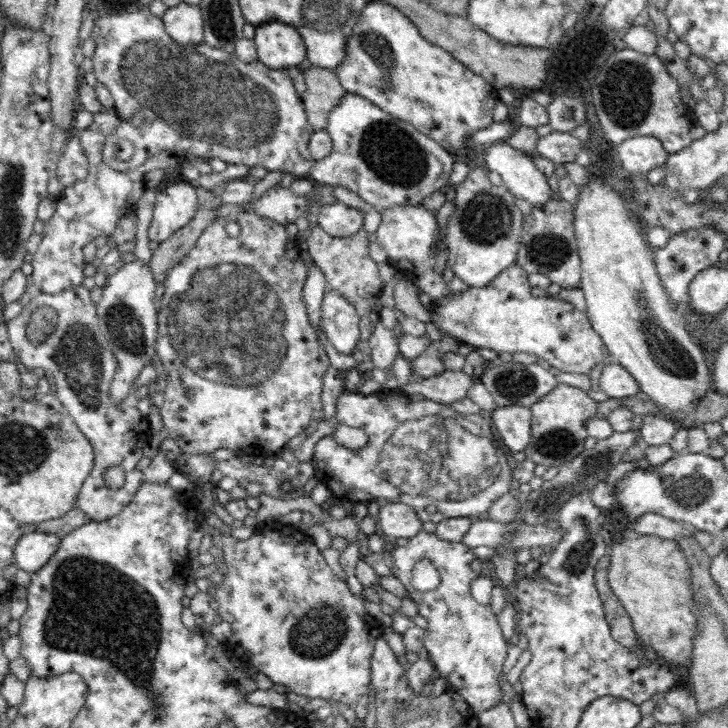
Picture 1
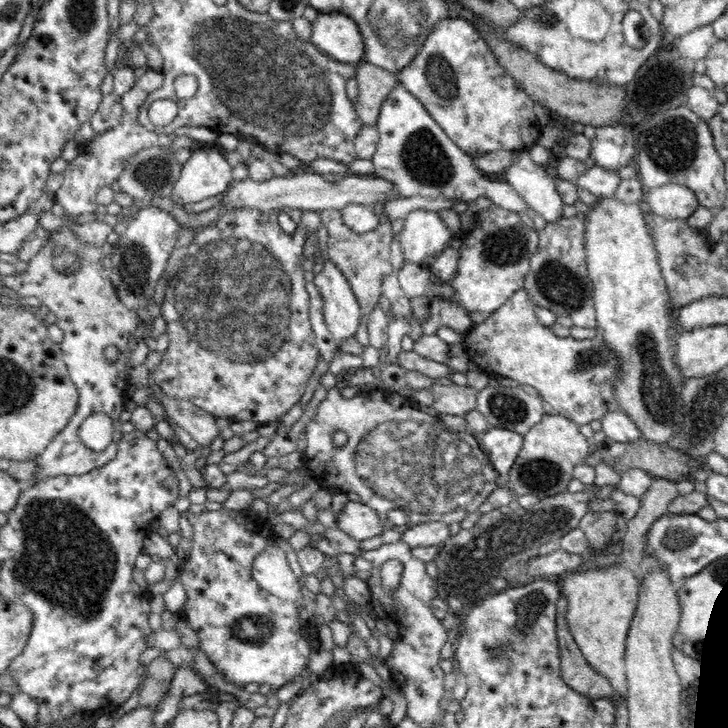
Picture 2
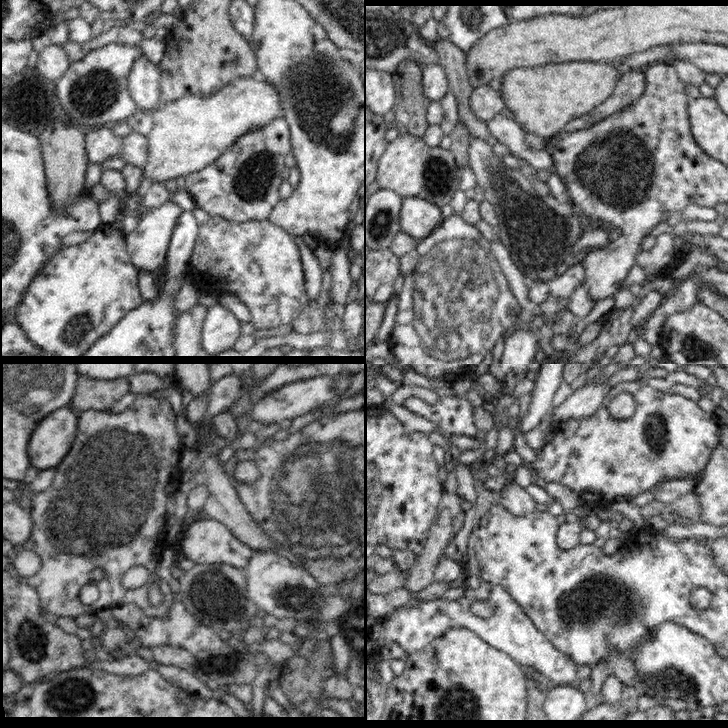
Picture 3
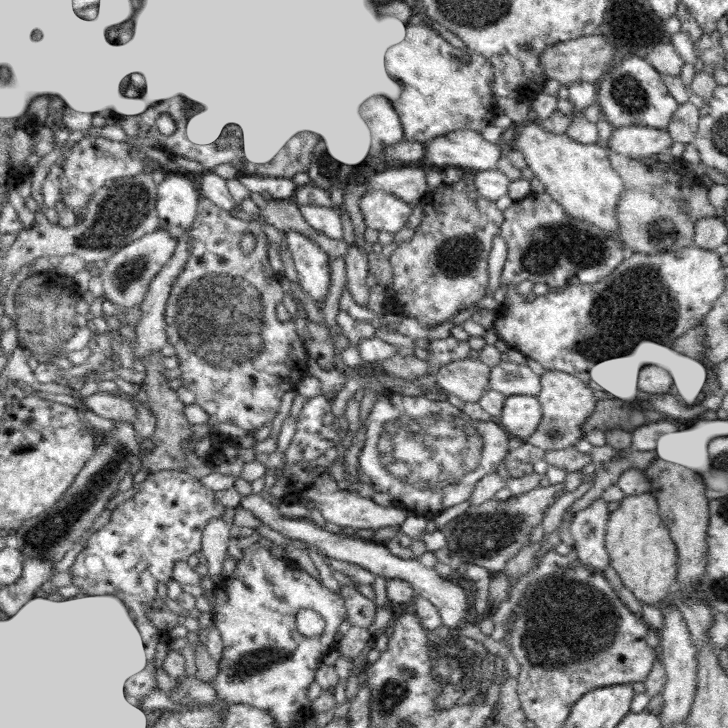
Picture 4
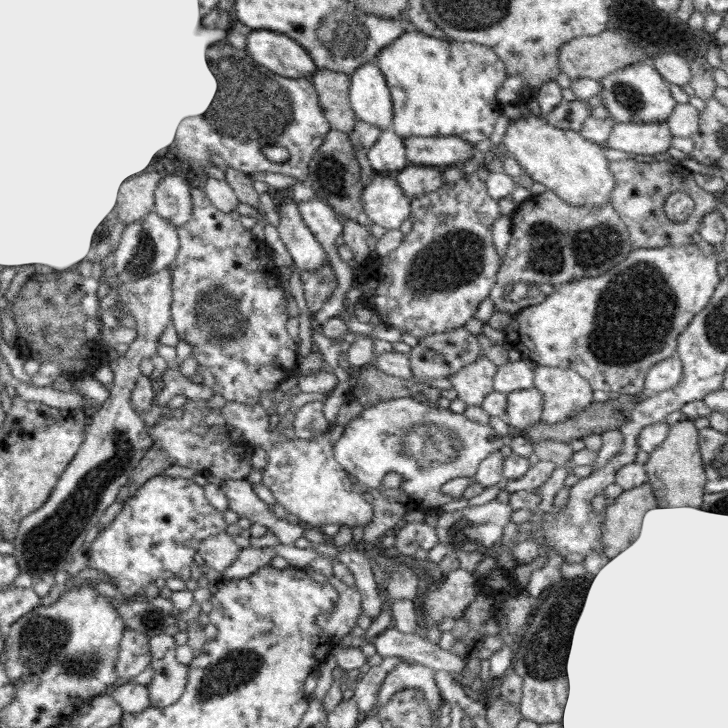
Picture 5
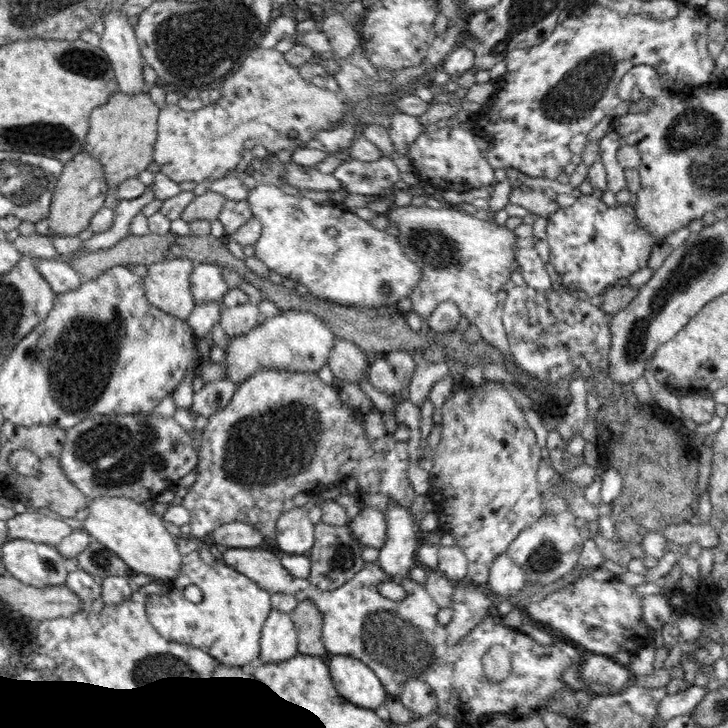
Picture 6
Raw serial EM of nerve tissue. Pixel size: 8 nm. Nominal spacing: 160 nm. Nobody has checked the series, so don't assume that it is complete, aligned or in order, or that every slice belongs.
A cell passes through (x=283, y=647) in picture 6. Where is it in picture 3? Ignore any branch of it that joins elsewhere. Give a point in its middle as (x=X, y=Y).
(x=144, y=341)

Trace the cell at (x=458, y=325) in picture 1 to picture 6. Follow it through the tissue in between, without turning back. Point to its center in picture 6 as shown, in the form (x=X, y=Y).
(x=104, y=346)

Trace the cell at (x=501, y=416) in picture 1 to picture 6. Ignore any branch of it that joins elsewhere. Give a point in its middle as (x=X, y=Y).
(x=207, y=282)

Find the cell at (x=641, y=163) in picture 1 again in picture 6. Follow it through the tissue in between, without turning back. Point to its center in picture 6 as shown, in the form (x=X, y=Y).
(x=49, y=531)

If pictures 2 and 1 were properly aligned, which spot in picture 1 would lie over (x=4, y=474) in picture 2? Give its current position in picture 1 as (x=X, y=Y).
(x=30, y=537)

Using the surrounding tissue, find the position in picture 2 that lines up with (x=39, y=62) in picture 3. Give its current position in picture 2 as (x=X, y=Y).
(x=712, y=97)

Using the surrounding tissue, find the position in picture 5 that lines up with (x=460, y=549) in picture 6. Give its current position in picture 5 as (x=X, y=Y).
(x=220, y=213)

